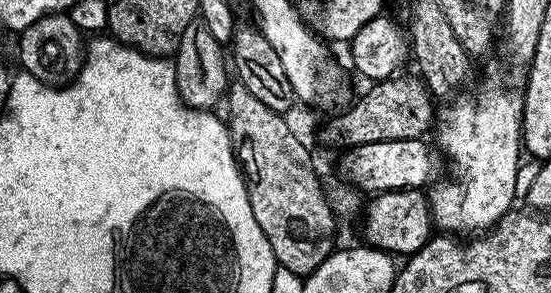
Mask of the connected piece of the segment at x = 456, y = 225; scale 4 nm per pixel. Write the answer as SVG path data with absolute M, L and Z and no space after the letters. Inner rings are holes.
M495 80L485 83L476 92L460 91L447 103L451 102L438 109L433 135L437 148L439 143L438 151L444 157L447 155L459 171L459 181L454 184L451 180L440 179L430 189L431 218L447 234L483 234L506 212L512 211L514 205L511 203L519 184L521 108L516 97L514 100Z

